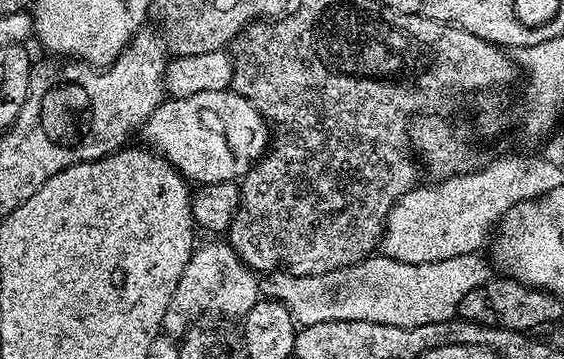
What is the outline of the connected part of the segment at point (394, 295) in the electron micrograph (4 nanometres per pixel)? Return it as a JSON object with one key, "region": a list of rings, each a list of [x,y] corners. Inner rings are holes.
{"region":[[[480,252],[426,264],[406,264],[393,258],[369,256],[357,266],[318,276],[265,273],[260,278],[260,293],[284,305],[292,313],[297,327],[334,320],[370,320],[374,324],[414,328],[457,317],[462,296],[488,281],[493,274],[493,263]]]}

